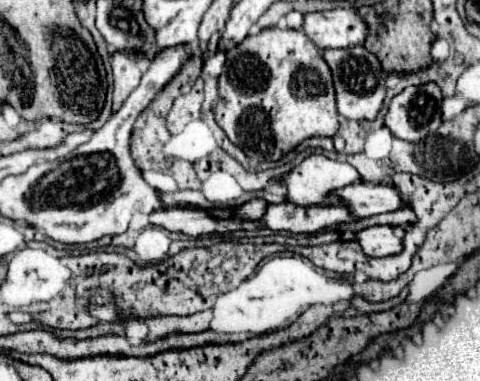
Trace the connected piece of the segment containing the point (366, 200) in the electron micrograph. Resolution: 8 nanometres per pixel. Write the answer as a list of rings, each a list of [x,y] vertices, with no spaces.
[[[371,182],[351,184],[349,188],[341,190],[341,196],[349,200],[347,206],[359,218],[393,212],[405,206],[405,198],[399,194],[397,188],[389,188],[383,184],[371,184]]]

